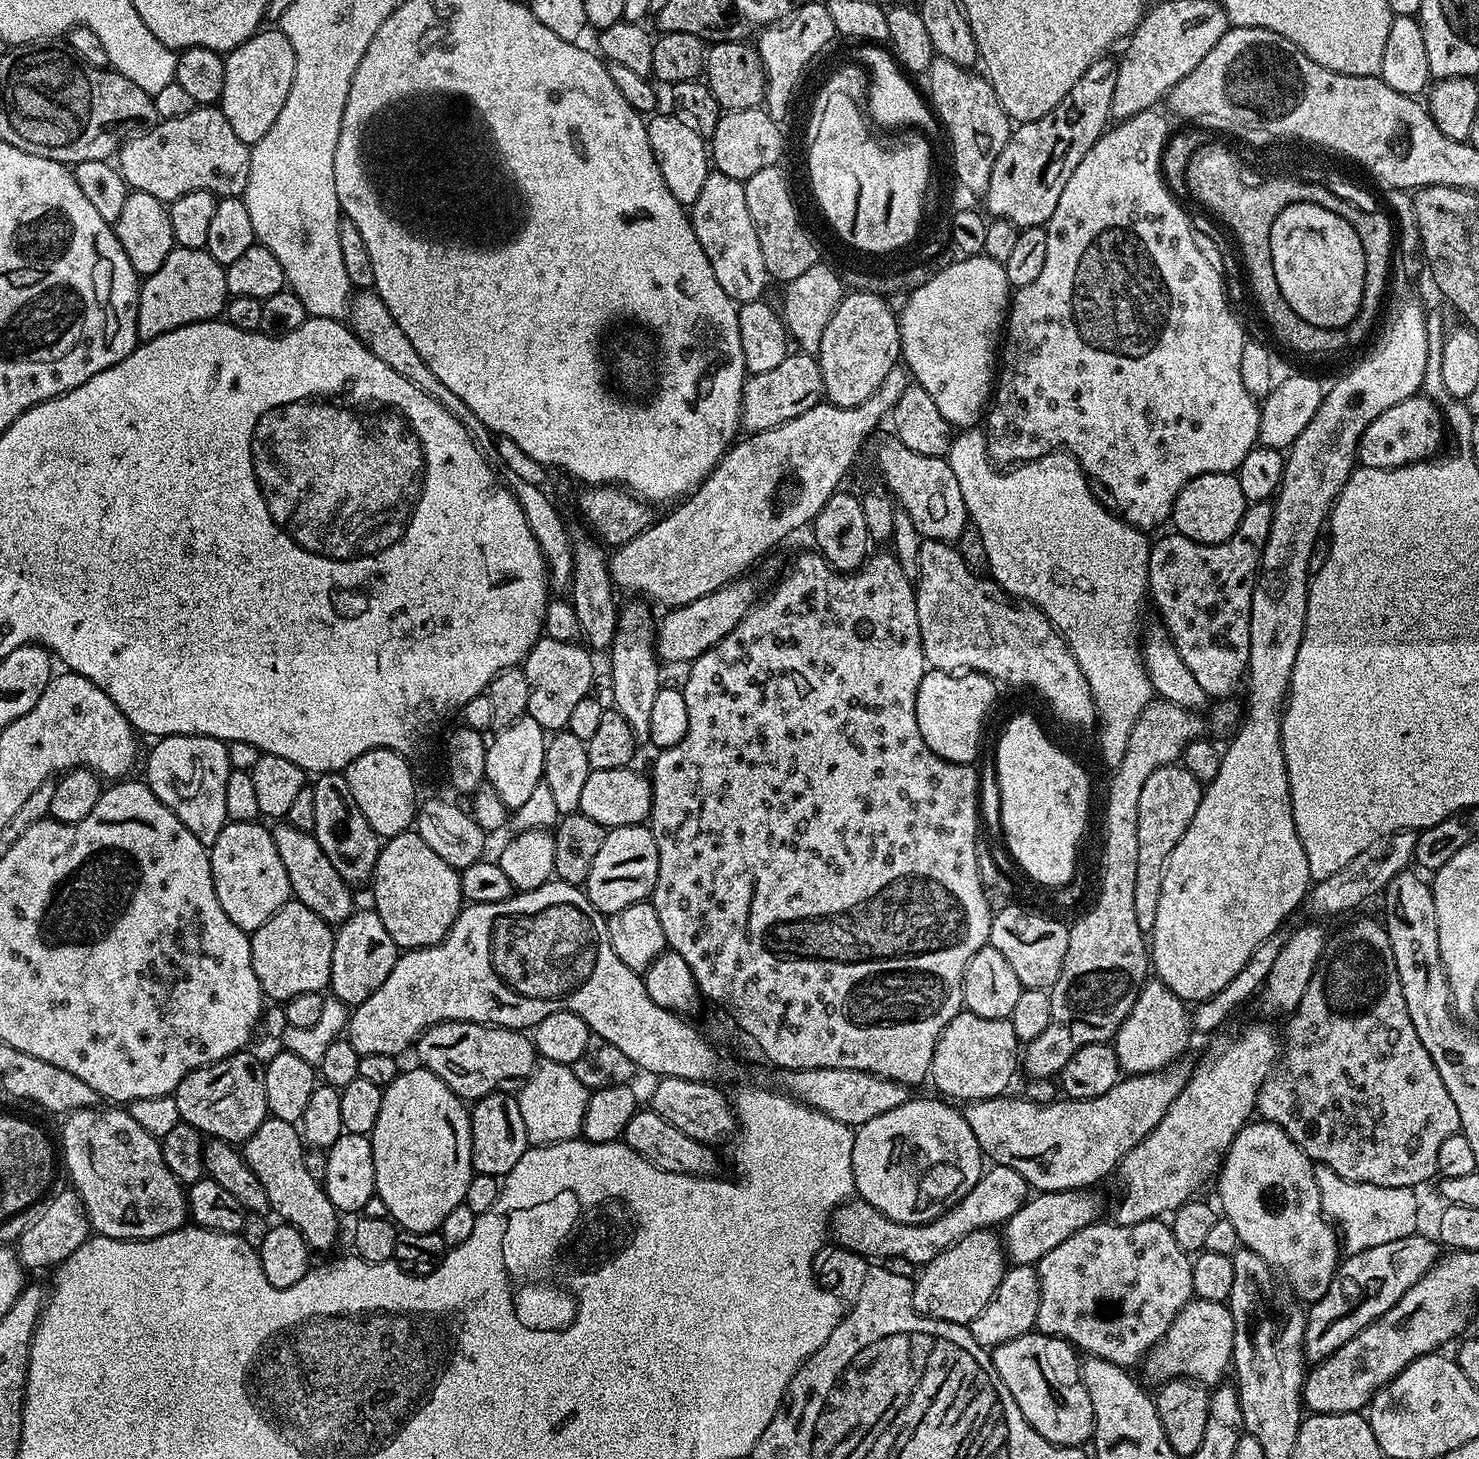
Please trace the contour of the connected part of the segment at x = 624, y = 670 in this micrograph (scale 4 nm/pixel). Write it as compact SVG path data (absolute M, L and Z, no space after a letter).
M632 602L619 609L619 623L610 649L612 655L612 704L611 707L630 726L636 736L637 745L649 743L650 713L654 707L654 697L662 687L660 680L661 661L656 654L656 633L654 631L653 609L644 602Z

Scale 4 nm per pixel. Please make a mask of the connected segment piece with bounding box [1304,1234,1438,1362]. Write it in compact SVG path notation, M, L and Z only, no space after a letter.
M1417 1234L1385 1242L1383 1246L1370 1246L1370 1250L1362 1250L1353 1256L1345 1255L1339 1261L1326 1294L1322 1294L1322 1298L1315 1300L1307 1309L1305 1361L1319 1362L1334 1354L1334 1350L1346 1346L1354 1334L1386 1314L1386 1310L1390 1310L1390 1306L1394 1306L1398 1298L1414 1286L1414 1282L1421 1280L1436 1265L1438 1244L1435 1239L1432 1240Z

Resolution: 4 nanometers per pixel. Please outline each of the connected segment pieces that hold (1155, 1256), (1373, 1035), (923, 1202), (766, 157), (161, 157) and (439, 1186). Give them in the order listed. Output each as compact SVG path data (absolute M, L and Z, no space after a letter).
M1157 1218L1137 1224L1104 1223L1097 1222L1070 1234L1070 1238L1066 1238L1066 1242L1058 1242L1058 1246L1054 1246L1054 1250L1050 1250L1050 1254L1046 1254L1040 1263L1035 1265L1034 1276L1038 1281L1038 1299L1034 1304L1034 1324L1039 1331L1048 1336L1061 1336L1081 1353L1106 1358L1106 1362L1114 1362L1121 1364L1123 1368L1131 1369L1132 1364L1139 1365L1143 1361L1144 1357L1148 1355L1148 1351L1166 1334L1166 1330L1170 1330L1170 1324L1174 1322L1178 1313L1188 1305L1189 1300L1193 1299L1192 1260L1189 1253L1184 1252L1182 1246L1178 1246L1178 1242L1174 1242L1172 1229L1163 1219Z
M1379 919L1376 920L1356 920L1353 924L1348 924L1336 937L1329 939L1324 946L1324 953L1320 955L1318 966L1314 970L1314 974L1310 978L1310 986L1306 986L1306 994L1302 994L1302 1002L1298 1002L1295 1012L1287 1017L1288 1023L1288 1044L1282 1048L1282 1063L1269 1076L1268 1081L1260 1087L1260 1093L1256 1099L1256 1112L1270 1124L1276 1124L1282 1130L1286 1130L1286 1134L1290 1134L1290 1138L1300 1147L1308 1157L1316 1164L1324 1164L1330 1170L1334 1170L1334 1174L1338 1174L1342 1178L1346 1178L1350 1182L1362 1182L1363 1184L1373 1184L1374 1186L1390 1186L1391 1188L1411 1188L1419 1189L1419 1184L1424 1184L1433 1175L1438 1172L1438 1150L1442 1150L1442 1142L1446 1142L1446 1138L1457 1135L1460 1132L1460 1119L1458 1118L1458 1106L1454 1106L1454 1098L1450 1098L1450 1094L1446 1090L1446 1082L1442 1082L1442 1074L1438 1074L1438 1066L1434 1066L1434 1058L1430 1058L1430 1054L1426 1054L1426 1046L1422 1046L1422 1042L1418 1042L1418 1030L1414 1030L1414 1022L1410 1022L1410 1010L1406 1010L1406 998L1402 998L1402 982L1398 978L1398 966L1394 966L1394 950L1390 946L1390 938L1386 934L1383 923Z
M909 1098L902 1106L894 1106L894 1110L886 1110L886 1114L878 1114L878 1118L870 1118L870 1122L859 1125L855 1129L852 1137L852 1186L855 1195L859 1199L865 1200L870 1206L874 1206L874 1210L886 1214L886 1218L890 1218L894 1222L925 1224L934 1218L938 1218L947 1208L952 1208L959 1200L966 1198L966 1194L970 1190L974 1190L974 1186L986 1171L986 1157L981 1152L978 1146L978 1138L974 1138L974 1130L970 1130L963 1111L959 1107L945 1102L943 1099L940 1100L916 1100L916 1098Z
M763 107L724 112L710 137L710 160L715 171L743 182L758 174L758 170L777 167L784 152L784 136L780 131L781 125L775 124Z
M197 106L186 118L160 120L146 132L133 134L120 146L118 167L128 183L129 189L154 194L154 198L171 202L182 198L182 194L190 194L194 190L213 192L216 197L243 197L246 182L250 178L250 158L252 153L249 145L234 134L230 122L226 122L226 114L216 106Z
M423 1066L415 1067L410 1069L409 1072L408 1069L400 1071L394 1078L394 1082L390 1082L382 1089L382 1110L378 1110L378 1122L374 1126L372 1133L370 1133L372 1153L374 1154L376 1195L380 1196L383 1202L386 1202L389 1217L403 1231L435 1232L446 1218L446 1214L450 1214L450 1210L454 1210L454 1206L464 1203L464 1195L474 1175L472 1170L472 1118L465 1101L461 1100L459 1096L455 1096L450 1090L450 1086L446 1086L446 1082L442 1082L442 1078L435 1076L429 1068Z

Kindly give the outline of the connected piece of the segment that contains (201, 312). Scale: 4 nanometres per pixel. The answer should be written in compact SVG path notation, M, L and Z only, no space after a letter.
M173 248L166 262L153 276L139 285L140 301L136 304L136 334L141 341L153 340L170 330L197 324L203 320L215 320L225 311L230 299L226 286L225 265L219 264L209 252L202 248Z

